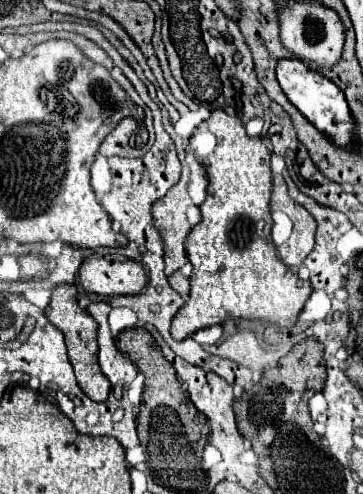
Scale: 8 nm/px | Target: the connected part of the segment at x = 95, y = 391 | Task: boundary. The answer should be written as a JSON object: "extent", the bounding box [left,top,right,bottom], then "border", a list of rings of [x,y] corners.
{"extent":[46,284,112,402],"border":[[[62,284],[58,286],[54,292],[52,292],[52,300],[46,308],[46,316],[48,320],[64,332],[64,338],[66,338],[66,346],[68,346],[68,356],[70,356],[70,362],[74,366],[74,374],[76,374],[76,380],[80,384],[80,388],[84,390],[84,394],[88,398],[92,398],[94,402],[104,402],[112,390],[108,378],[102,374],[100,366],[98,366],[98,324],[96,320],[88,314],[88,310],[82,310],[78,306],[78,288],[72,286],[72,284]]]}

